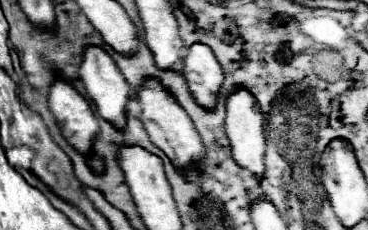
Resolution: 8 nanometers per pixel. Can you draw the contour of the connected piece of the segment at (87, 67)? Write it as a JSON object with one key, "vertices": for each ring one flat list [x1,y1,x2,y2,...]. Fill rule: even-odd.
{"vertices":[[87,47,79,75,81,75,81,81,85,83,89,99,97,105,99,117,109,121,113,127,123,129,127,125,127,103,131,99,131,89,129,89,125,77,121,75,121,71,117,69,117,65,113,63,111,55,101,47]]}

